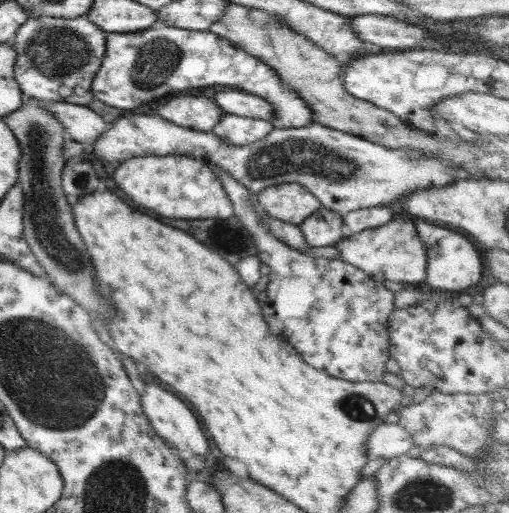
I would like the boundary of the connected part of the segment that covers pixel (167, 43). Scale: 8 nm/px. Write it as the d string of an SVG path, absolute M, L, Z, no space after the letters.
M156 20L154 25L141 32L106 32L105 36L107 41L105 54L102 65L92 81L91 90L96 99L100 99L108 106L118 107L118 109L136 109L142 103L148 103L148 101L138 101L138 99L172 97L176 91L188 91L192 87L210 87L210 85L220 84L237 87L243 92L266 99L274 108L275 118L271 121L274 128L300 128L313 121L313 113L308 104L280 81L280 77L274 73L275 69L241 49L235 48L228 40L215 33L170 27Z

